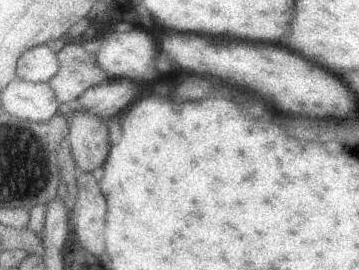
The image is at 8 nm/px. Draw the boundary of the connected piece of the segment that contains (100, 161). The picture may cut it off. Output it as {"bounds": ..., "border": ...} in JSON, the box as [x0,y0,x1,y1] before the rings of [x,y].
{"bounds":[65,111,111,173],"border":[[[71,111],[65,119],[71,127],[71,145],[79,171],[93,173],[95,169],[103,169],[111,155],[109,129],[103,117],[97,117],[89,111]]]}

